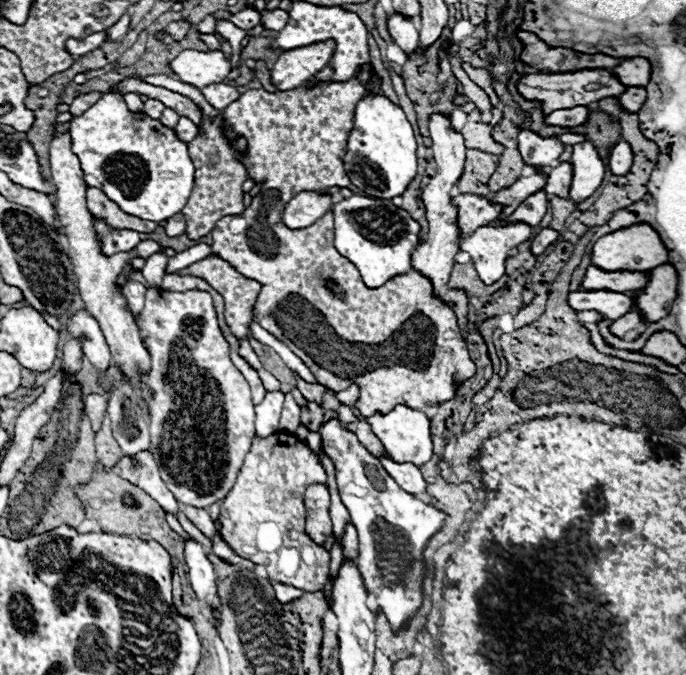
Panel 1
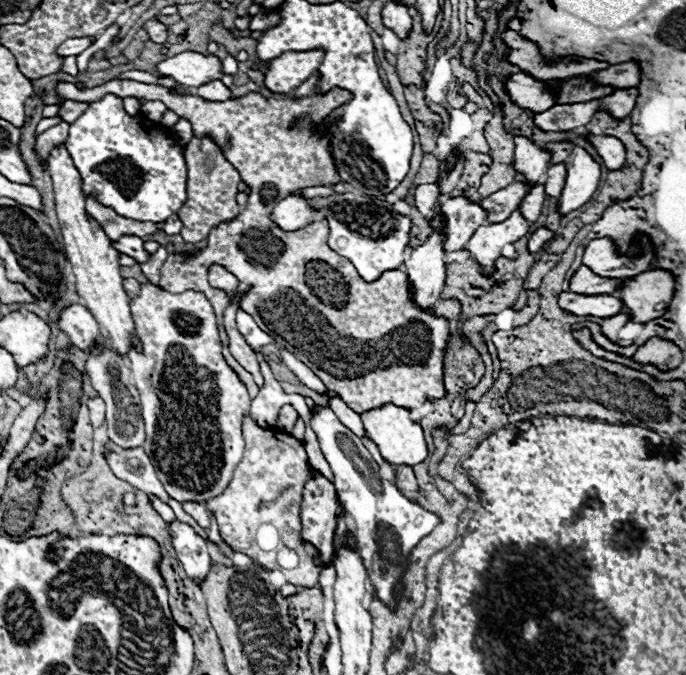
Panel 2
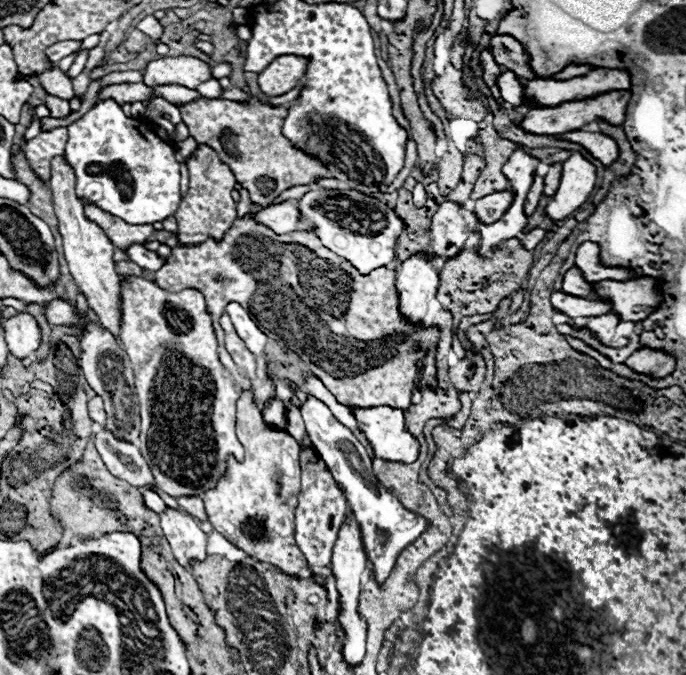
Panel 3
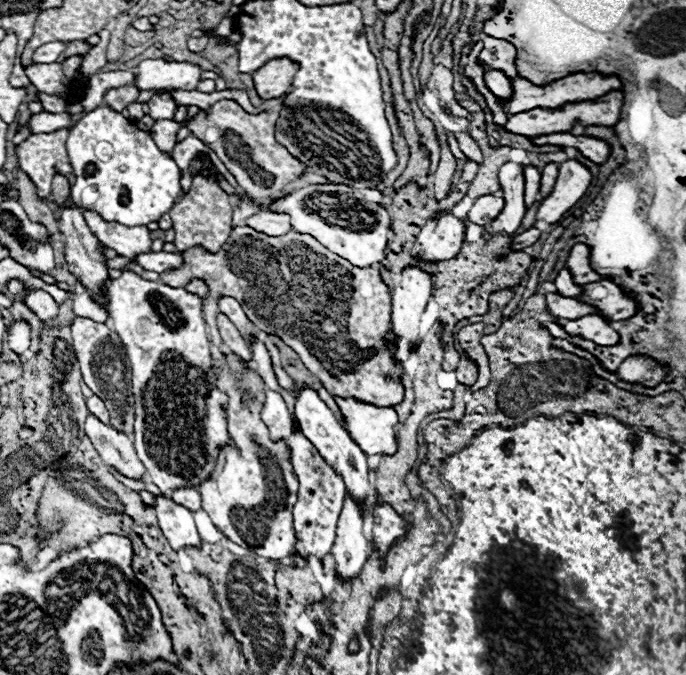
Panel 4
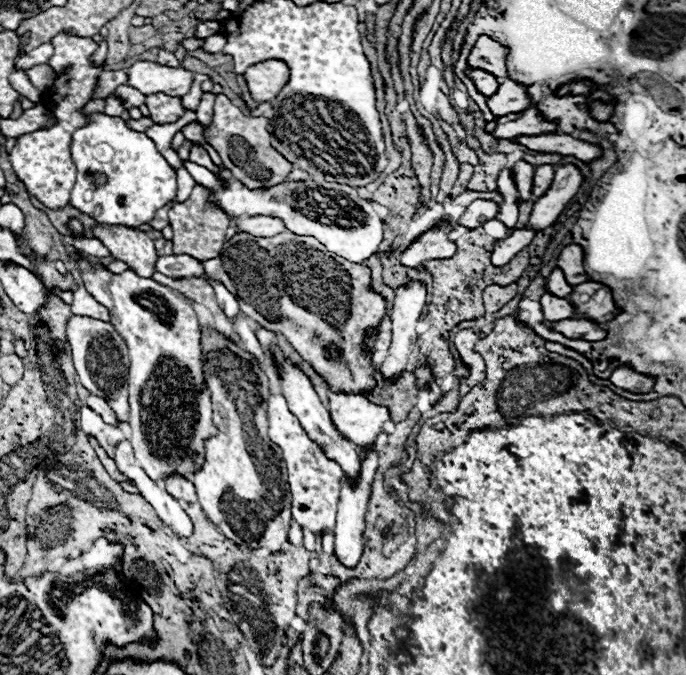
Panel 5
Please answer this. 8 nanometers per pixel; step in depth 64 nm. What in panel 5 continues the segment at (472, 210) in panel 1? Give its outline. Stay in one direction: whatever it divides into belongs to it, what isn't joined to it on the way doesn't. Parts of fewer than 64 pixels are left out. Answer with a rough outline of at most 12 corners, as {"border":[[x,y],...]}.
{"border":[[454,224],[434,228],[400,258],[406,268],[422,260],[452,256],[456,246],[446,238]]}

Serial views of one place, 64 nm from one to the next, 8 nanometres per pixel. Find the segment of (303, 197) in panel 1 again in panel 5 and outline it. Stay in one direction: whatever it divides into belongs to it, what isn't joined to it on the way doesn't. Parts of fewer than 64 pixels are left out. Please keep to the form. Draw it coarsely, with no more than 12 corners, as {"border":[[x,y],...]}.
{"border":[[242,216],[238,232],[276,236],[284,232],[282,220],[270,216]]}

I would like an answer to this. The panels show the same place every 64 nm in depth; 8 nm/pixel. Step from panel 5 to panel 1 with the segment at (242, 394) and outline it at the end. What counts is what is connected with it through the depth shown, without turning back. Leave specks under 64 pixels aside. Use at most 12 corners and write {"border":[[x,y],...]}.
{"border":[[296,436],[252,438],[220,504],[222,538],[284,584],[316,592],[330,554],[306,536],[306,488],[326,470]]}

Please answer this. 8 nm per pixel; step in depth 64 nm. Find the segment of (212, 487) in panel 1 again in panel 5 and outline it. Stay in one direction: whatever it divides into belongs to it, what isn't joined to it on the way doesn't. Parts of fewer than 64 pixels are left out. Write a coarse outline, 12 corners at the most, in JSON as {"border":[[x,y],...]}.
{"border":[[68,252],[128,344],[128,424],[156,482],[212,426],[190,300]]}

